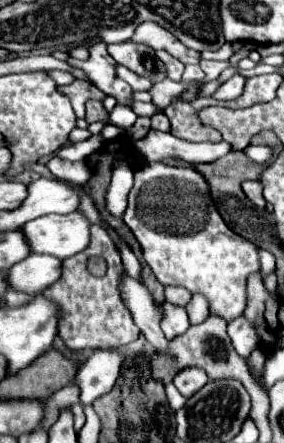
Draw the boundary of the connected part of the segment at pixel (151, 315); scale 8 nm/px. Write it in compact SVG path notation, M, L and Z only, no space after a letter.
M127 273L119 281L119 293L133 317L133 323L139 327L145 339L155 345L159 353L163 353L169 343L161 331L161 319L165 315L163 305L155 303L149 289L139 279L133 279Z

